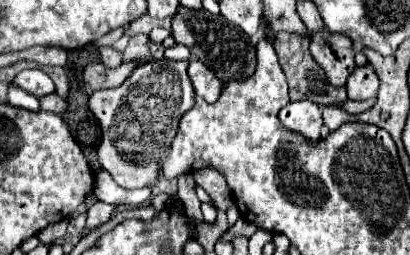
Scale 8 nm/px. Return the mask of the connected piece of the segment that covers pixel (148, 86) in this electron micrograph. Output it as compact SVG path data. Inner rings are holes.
M149 61L135 69L123 85L95 91L89 97L89 109L103 127L97 151L99 163L123 189L153 187L157 183L159 159L165 155L177 133L177 121L195 101L185 65L187 61Z

